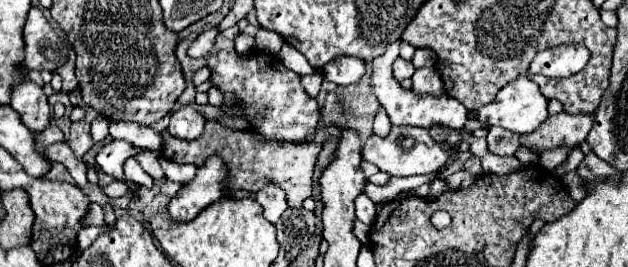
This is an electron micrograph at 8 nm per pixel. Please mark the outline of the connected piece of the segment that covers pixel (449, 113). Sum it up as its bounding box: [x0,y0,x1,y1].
[372,42,468,128]

